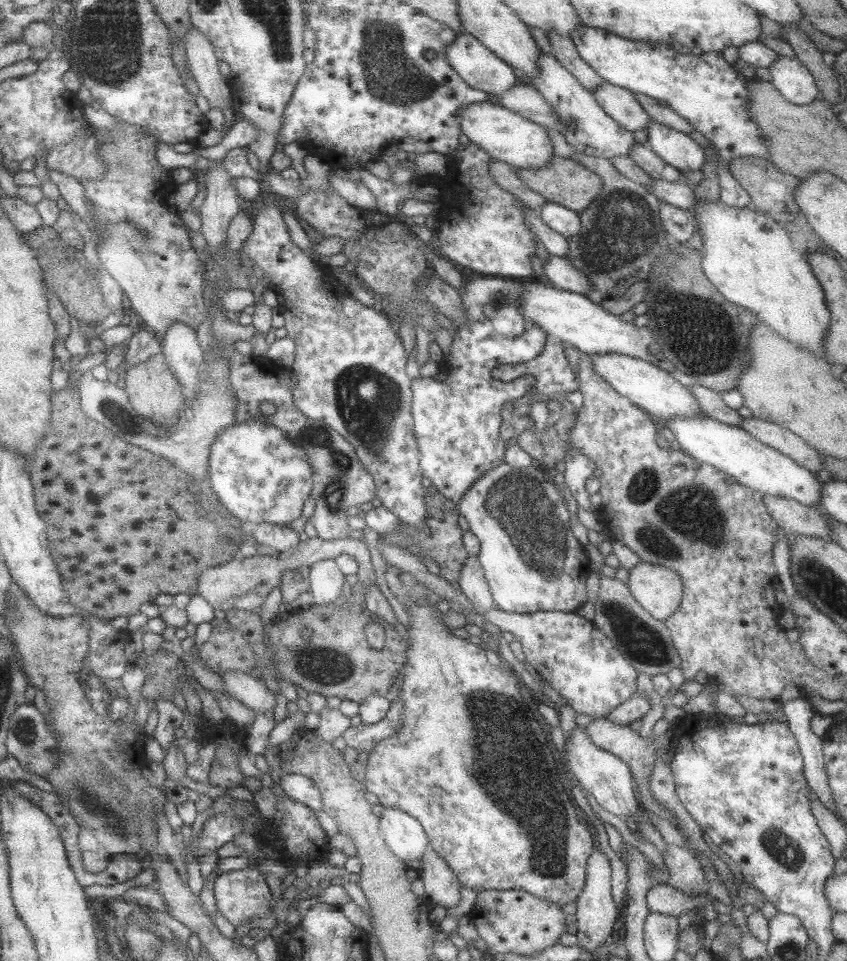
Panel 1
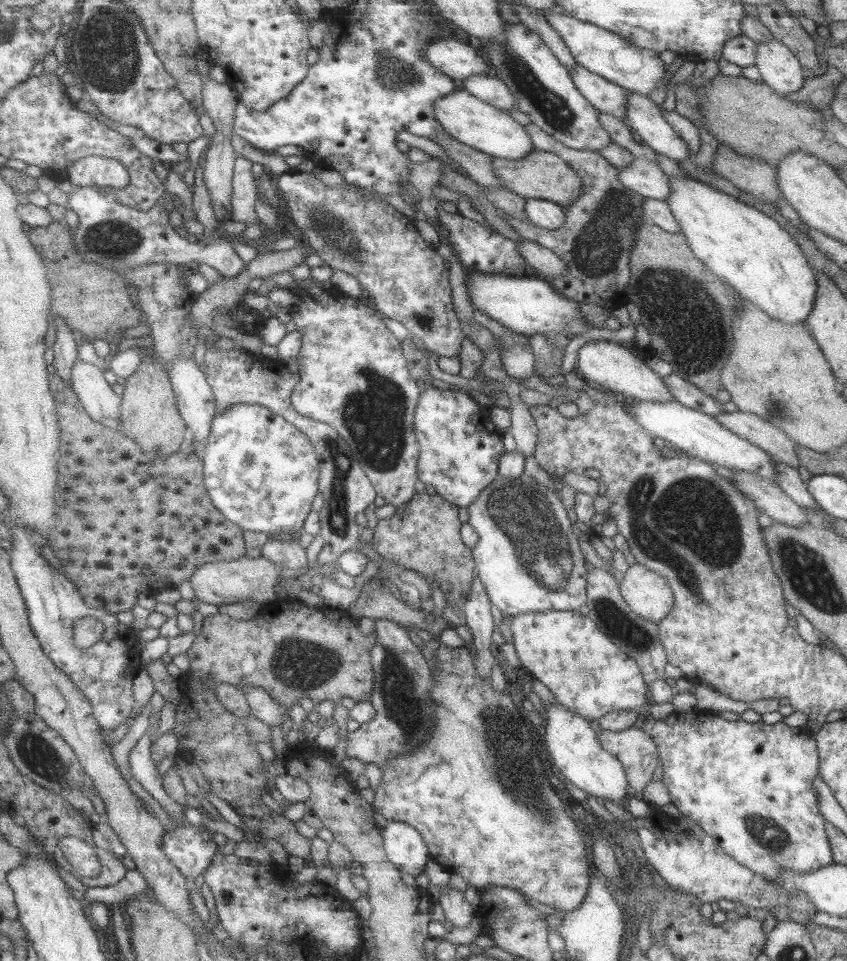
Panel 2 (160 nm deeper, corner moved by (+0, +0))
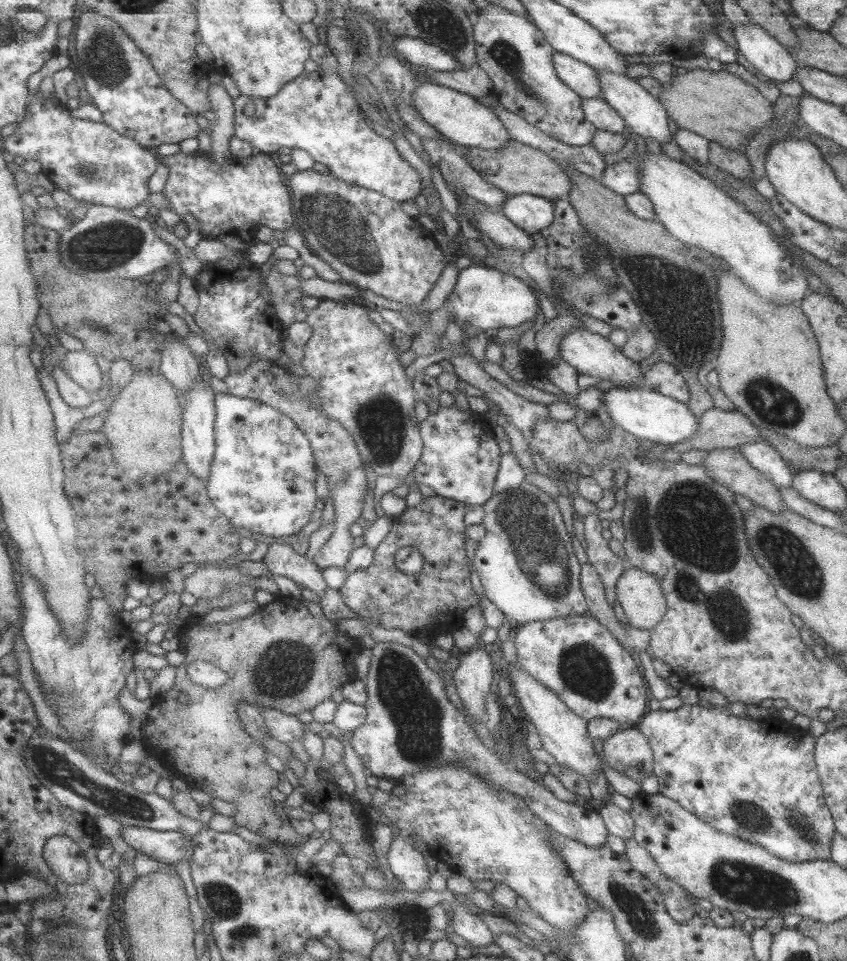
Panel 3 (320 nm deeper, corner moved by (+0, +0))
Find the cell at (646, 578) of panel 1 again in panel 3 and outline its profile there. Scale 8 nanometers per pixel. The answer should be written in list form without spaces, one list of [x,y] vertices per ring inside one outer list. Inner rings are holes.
[[[627,566],[615,583],[616,599],[619,606],[624,609],[627,624],[649,631],[662,620],[666,611],[666,600],[660,585],[651,574]]]

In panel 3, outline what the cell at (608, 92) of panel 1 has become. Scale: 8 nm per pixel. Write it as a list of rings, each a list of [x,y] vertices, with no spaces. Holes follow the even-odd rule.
[[[553,52],[551,64],[557,78],[581,98],[599,98],[601,87],[595,69],[567,54]]]

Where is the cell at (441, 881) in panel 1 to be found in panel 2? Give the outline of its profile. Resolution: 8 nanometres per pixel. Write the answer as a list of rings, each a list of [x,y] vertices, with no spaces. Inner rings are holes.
[[[446,886],[437,902],[442,906],[444,917],[451,922],[453,927],[465,928],[472,921],[472,915],[476,909],[458,889]]]

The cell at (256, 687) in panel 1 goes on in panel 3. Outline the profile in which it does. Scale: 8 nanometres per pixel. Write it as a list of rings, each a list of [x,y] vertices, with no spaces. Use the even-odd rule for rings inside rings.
[[[263,708],[261,712],[268,736],[287,745],[294,740],[301,740],[304,724],[296,716],[283,714],[273,708]]]

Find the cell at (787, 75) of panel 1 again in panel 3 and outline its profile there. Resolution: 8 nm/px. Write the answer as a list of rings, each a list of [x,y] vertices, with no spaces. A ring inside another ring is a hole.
[[[743,22],[733,25],[737,51],[769,82],[787,82],[802,66],[786,48],[758,25]]]

